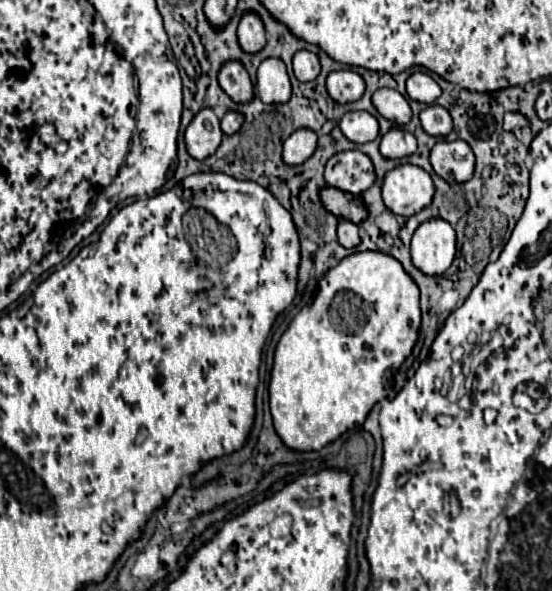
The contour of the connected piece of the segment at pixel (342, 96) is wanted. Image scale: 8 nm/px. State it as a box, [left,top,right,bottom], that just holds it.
[326,69,364,103]

